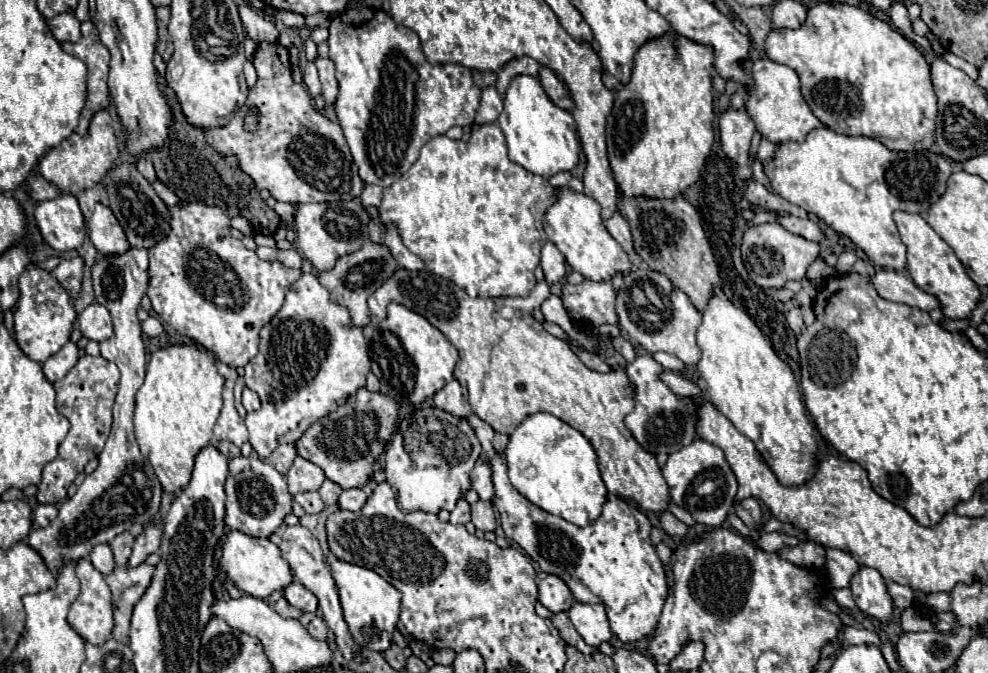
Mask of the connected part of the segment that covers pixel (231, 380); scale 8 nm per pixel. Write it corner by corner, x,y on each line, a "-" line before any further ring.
219,363
217,369
223,375
225,385
223,385
223,409
221,409
221,415
215,423
215,427
213,427
213,437
215,437
215,441
227,439
227,441
241,447
247,441
247,427
233,405
233,385
237,381
237,371
223,365
223,363

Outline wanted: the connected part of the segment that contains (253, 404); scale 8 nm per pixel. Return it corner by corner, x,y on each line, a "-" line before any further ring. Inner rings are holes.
247,387
243,389
243,407
247,411
259,411
261,409
261,401
259,401
257,393
251,391
251,389
247,389

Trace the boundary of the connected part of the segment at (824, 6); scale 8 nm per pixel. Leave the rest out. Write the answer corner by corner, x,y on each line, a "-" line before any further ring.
817,3
811,9
807,9
807,19
799,29
773,29
767,39
765,39
765,53
771,61
781,63
791,67
799,79
801,79
801,93
807,101
807,105
811,107
811,111
815,113
815,117
829,127
831,131
839,133
839,135
867,135
867,137
879,137
879,141
891,149
891,151
919,151
919,149
930,149
935,141
936,119
937,119
937,97
933,85
931,85
931,77
929,77
929,65
925,61
925,57
915,49
915,45
911,41
907,41
901,33
893,31
885,21
873,17
871,13
859,9
859,7
851,7
851,5
843,5
843,3

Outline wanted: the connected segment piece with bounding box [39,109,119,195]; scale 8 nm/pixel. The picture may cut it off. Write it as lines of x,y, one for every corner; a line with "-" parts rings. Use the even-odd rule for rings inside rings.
101,109
93,115
87,135
81,137
79,133
73,133
71,137
67,137
65,141
61,141
57,147
49,149
43,155
43,159
39,161
39,173
47,181
55,183
63,193
77,195
83,189
95,187
109,173
117,155
119,155
119,143
113,129
113,119
107,113
107,109

